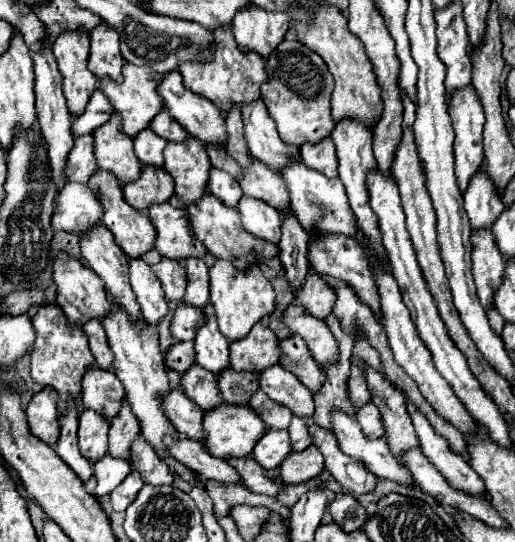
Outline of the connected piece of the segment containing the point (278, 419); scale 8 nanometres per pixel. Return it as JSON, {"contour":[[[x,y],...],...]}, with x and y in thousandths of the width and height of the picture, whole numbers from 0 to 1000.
{"contour":[[[495,723],[491,734],[483,738],[483,749],[507,768],[507,775],[515,782],[522,782],[522,790],[538,790],[538,793],[557,793],[569,771],[569,760],[561,760],[561,753],[538,745],[534,738],[522,738],[522,731],[515,731],[515,723]]]}

